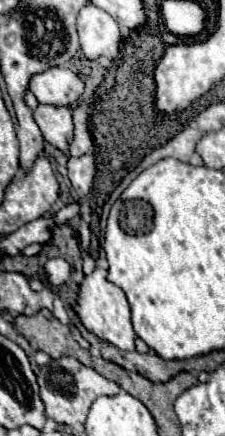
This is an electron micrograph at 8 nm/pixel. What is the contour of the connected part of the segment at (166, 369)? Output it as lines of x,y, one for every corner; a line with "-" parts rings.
121,352
121,356
125,356
135,366
135,370
143,374
145,378
149,378
151,382
167,382
171,376
175,376
181,370
195,372
195,362
197,362
195,358
193,360
163,360
155,352
147,352
147,354

